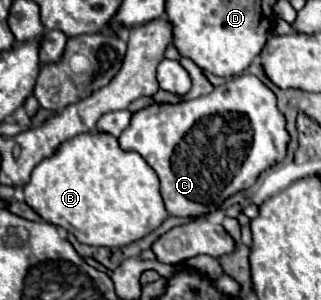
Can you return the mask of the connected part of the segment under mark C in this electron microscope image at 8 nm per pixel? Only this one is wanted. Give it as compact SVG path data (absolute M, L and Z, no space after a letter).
M244 72L214 88L214 92L206 96L184 100L180 104L154 102L134 112L130 126L118 136L118 142L124 150L138 152L148 162L148 166L154 168L160 178L160 192L170 216L200 218L216 212L230 196L250 188L260 172L282 162L290 134L286 130L286 116L278 110L276 94L254 74Z

